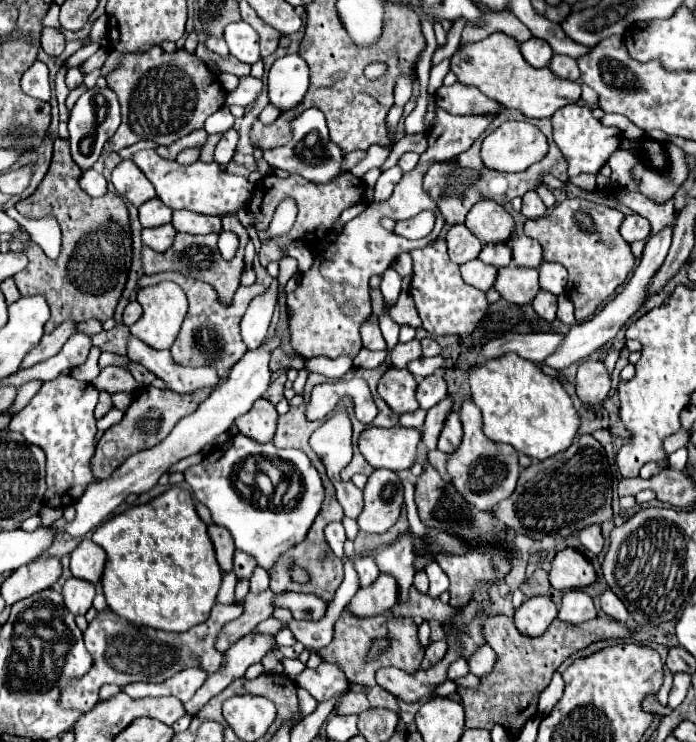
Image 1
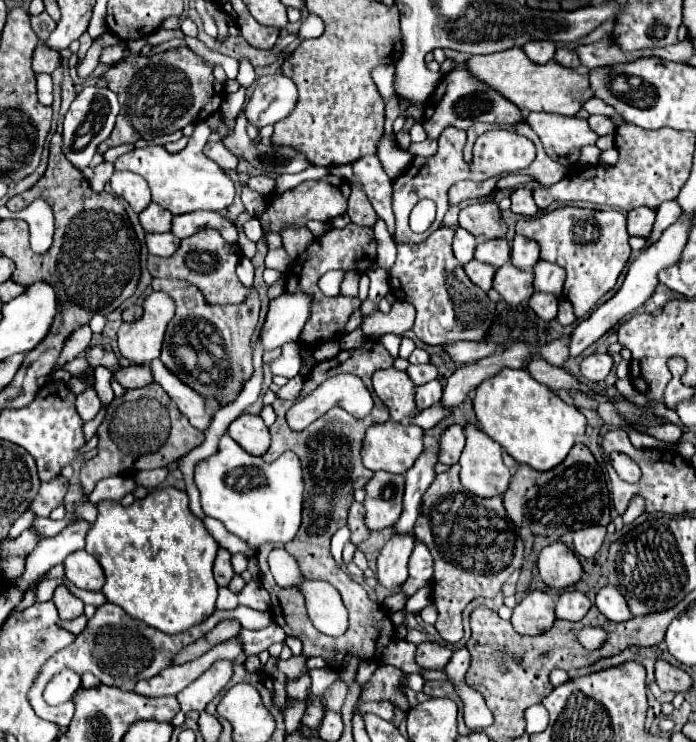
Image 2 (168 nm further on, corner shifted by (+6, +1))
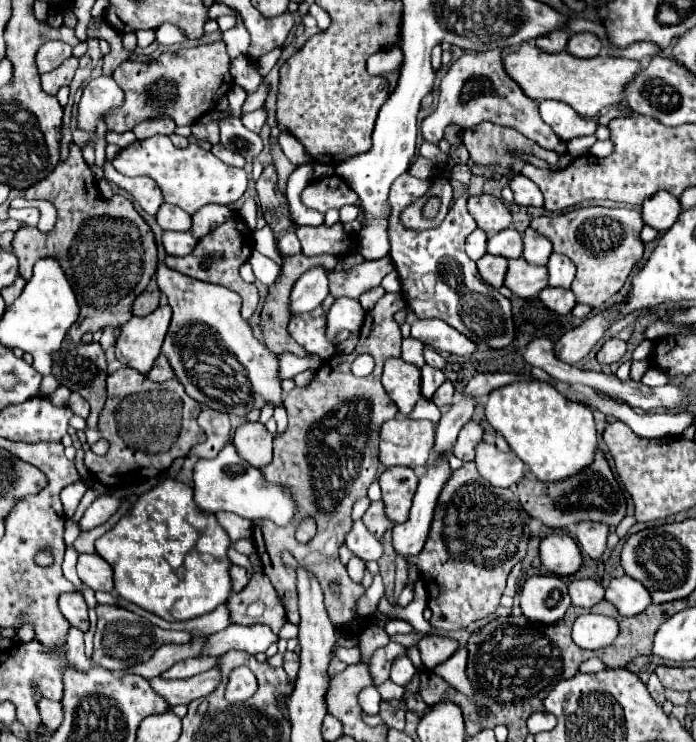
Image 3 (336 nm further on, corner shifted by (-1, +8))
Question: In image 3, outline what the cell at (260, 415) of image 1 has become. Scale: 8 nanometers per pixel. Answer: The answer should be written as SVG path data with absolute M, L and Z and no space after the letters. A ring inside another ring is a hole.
M258 421L244 423L236 429L234 447L238 455L256 469L266 467L272 461L272 435Z

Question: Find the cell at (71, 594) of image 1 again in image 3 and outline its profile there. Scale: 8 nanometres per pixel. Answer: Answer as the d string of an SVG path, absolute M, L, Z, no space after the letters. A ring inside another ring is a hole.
M64 593L58 599L58 607L62 611L62 615L68 619L68 623L80 631L88 631L90 629L90 621L88 621L88 607L86 601L80 593Z

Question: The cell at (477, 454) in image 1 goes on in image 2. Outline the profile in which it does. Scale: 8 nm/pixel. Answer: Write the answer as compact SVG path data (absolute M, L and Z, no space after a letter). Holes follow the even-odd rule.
M465 424L465 434L467 434L467 444L465 444L465 450L461 454L461 472L459 472L459 478L461 478L461 484L475 496L481 496L481 498L493 498L493 496L501 496L507 488L509 488L509 480L511 480L511 472L509 468L503 464L503 448L491 440L479 426L475 424Z

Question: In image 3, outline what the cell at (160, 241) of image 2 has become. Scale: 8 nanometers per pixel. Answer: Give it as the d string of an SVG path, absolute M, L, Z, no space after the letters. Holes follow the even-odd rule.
M166 231L162 237L164 249L168 255L174 257L186 257L192 253L192 249L196 247L196 239L192 237L192 233L180 233L180 231Z

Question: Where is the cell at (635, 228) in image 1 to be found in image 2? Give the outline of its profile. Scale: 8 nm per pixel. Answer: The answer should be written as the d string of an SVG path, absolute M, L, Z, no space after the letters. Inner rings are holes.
M637 208L637 210L631 210L627 214L627 232L629 236L643 236L647 238L649 236L649 230L653 228L653 218L655 218L655 210L649 210L649 208Z

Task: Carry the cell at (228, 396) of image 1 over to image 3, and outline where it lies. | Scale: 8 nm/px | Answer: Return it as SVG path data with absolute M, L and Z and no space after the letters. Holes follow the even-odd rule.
M324 267L308 269L292 287L290 313L306 313L316 309L328 295L328 277Z

